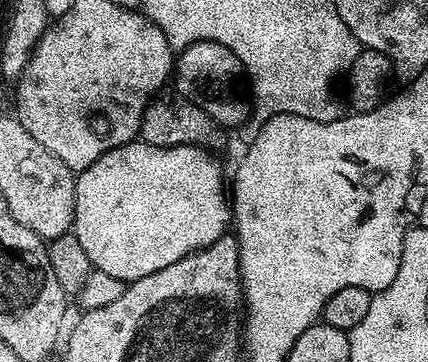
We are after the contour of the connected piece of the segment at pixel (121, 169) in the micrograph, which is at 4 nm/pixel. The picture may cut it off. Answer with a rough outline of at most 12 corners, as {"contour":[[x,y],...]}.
{"contour":[[135,140],[74,184],[72,233],[125,284],[232,222],[215,155]]}

